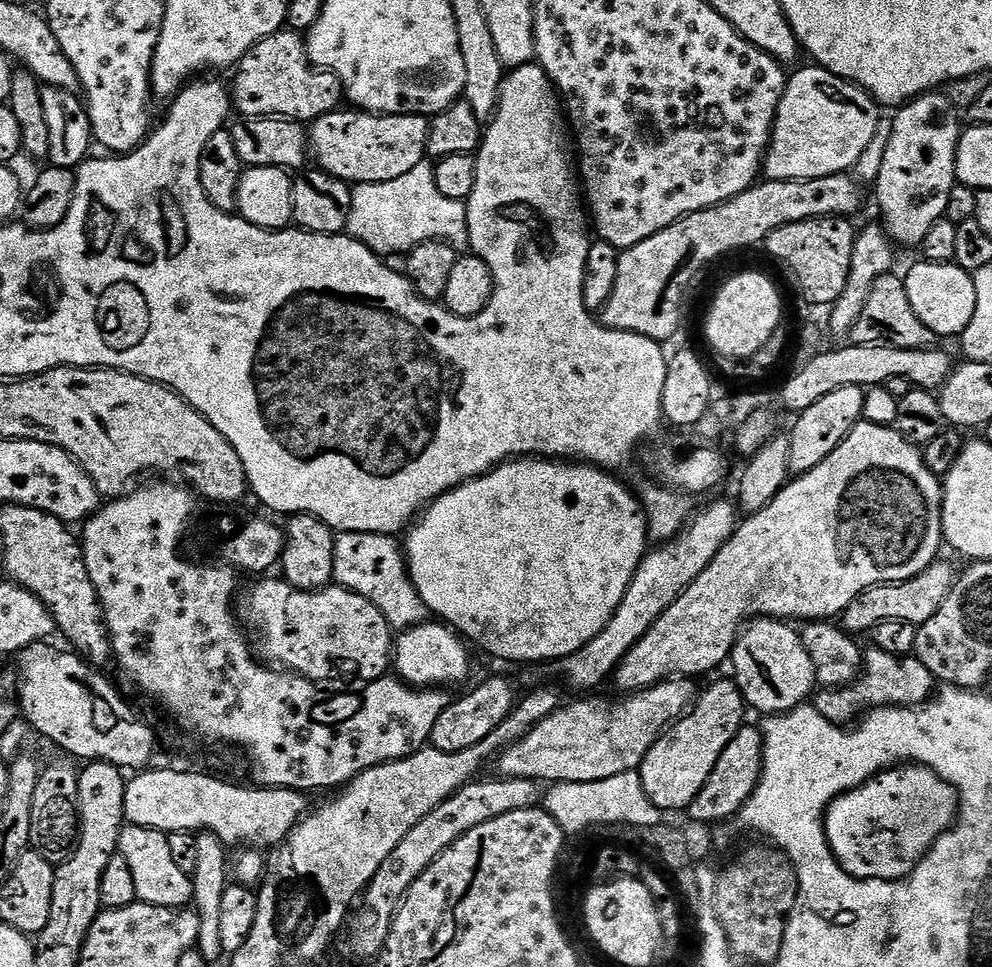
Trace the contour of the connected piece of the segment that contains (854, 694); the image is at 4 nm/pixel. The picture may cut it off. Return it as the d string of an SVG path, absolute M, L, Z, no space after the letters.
M869 647L864 652L864 666L860 670L860 676L853 684L820 688L811 697L810 704L818 710L818 714L822 714L822 718L826 718L826 722L848 726L861 714L874 708L916 708L919 704L926 704L933 699L937 688L936 676L930 674L926 666L922 666L915 654L895 656L886 654L886 650Z

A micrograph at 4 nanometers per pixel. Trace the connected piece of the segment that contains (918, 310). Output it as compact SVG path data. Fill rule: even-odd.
M919 262L903 277L906 286L906 298L910 298L910 306L914 306L914 314L938 338L952 336L959 338L970 326L970 318L974 318L974 282L972 273L962 270L954 262L951 264L929 264Z

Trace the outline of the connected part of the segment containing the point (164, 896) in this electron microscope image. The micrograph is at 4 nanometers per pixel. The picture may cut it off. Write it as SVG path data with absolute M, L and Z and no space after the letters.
M128 824L120 835L118 854L126 858L130 874L134 874L134 890L139 903L163 908L187 908L192 901L192 877L182 874L170 854L168 833L153 828Z

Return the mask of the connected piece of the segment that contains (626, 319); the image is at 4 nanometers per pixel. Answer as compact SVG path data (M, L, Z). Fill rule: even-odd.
M848 172L809 180L765 179L718 206L683 216L678 222L666 226L666 230L658 230L658 234L621 251L618 258L618 278L614 278L614 290L610 294L610 302L606 302L602 313L604 327L619 332L633 332L657 342L665 342L664 340L670 339L680 328L680 299L684 296L684 287L711 260L716 260L727 252L736 252L739 248L752 248L755 244L763 245L770 233L787 224L816 220L820 216L855 217L855 212L864 204L864 189L866 189L865 185Z

